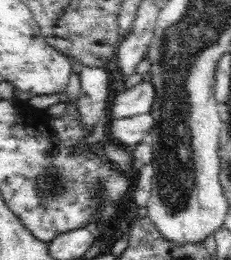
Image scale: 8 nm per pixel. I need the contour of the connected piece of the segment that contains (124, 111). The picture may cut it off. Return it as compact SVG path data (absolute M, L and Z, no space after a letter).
M148 81L125 89L112 101L107 110L108 118L113 120L150 112L155 95L154 84Z

